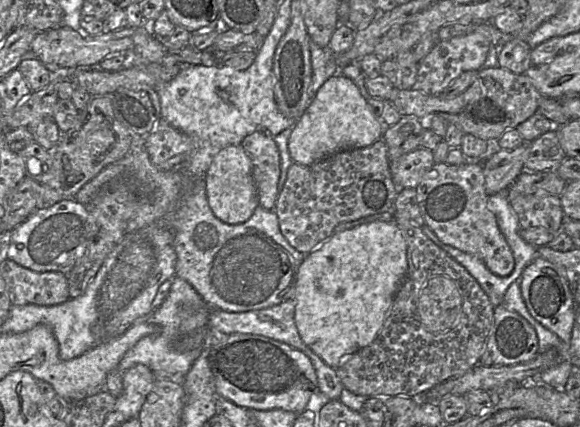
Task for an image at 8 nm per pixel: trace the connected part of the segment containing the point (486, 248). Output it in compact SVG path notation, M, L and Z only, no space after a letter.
M483 162L462 165L434 163L415 188L425 224L443 243L482 260L495 275L509 275L515 265L513 253L500 231L495 215L488 208Z

